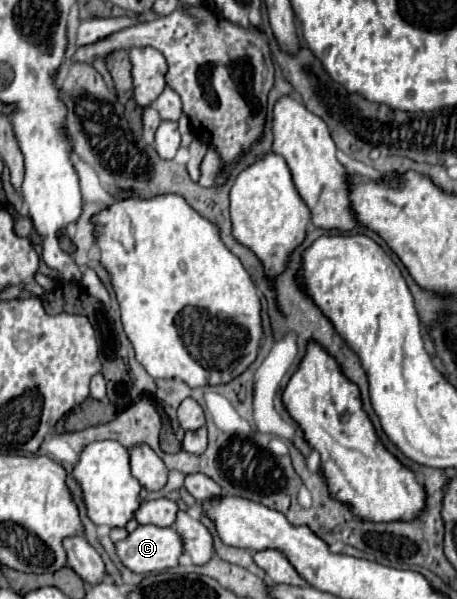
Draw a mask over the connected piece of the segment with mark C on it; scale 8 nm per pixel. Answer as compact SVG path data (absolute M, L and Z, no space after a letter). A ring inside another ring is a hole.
M139 524L125 540L115 542L115 550L125 568L145 574L175 568L183 552L183 542L173 528Z

